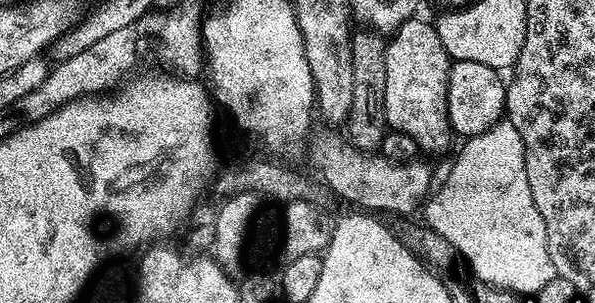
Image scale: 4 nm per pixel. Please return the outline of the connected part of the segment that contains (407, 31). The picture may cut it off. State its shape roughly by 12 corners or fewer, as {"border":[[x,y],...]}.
{"border":[[434,24],[387,41],[383,110],[420,150],[453,138]]}

